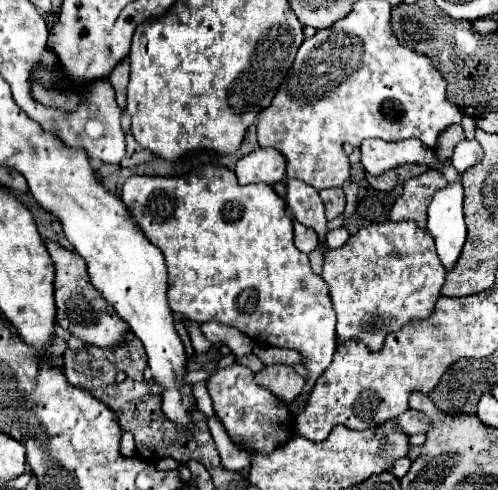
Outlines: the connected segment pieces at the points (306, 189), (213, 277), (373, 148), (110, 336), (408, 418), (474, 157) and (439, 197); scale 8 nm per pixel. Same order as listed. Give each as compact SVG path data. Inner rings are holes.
M286 178L286 204L292 212L292 216L302 222L308 228L314 228L318 234L318 244L320 248L324 248L324 256L328 252L324 240L326 240L326 232L328 232L328 220L324 216L324 202L318 196L318 190L296 180L296 178Z
M206 166L200 168L188 176L182 178L158 178L158 176L130 176L124 184L122 190L122 202L128 208L128 214L132 216L130 220L134 220L134 224L144 232L144 236L162 250L164 258L166 258L166 268L168 268L168 304L172 308L172 312L204 324L204 322L220 322L226 326L234 326L240 332L244 332L246 336L250 336L254 342L268 342L270 346L278 346L278 348L294 348L298 350L304 358L306 358L306 370L310 372L310 378L306 380L304 392L310 392L316 378L322 374L322 370L326 370L332 362L332 354L336 350L336 332L334 332L334 324L336 324L336 312L332 306L332 298L328 292L328 284L324 284L324 278L314 274L310 270L310 262L308 256L304 256L296 246L294 246L294 230L292 230L292 218L286 212L284 200L272 190L272 186L266 184L252 184L252 186L240 186L236 182L236 176L232 170L228 168L220 168L220 166Z
M364 140L362 146L362 166L368 174L380 176L382 172L402 166L402 164L428 164L428 168L440 170L440 162L436 162L434 152L422 144L420 140Z
M46 242L46 248L56 264L56 278L54 278L54 298L58 310L58 324L68 330L70 334L78 336L84 344L96 348L116 348L126 340L128 326L116 310L104 300L104 296L90 284L90 276L86 272L86 262L76 252L62 248L56 242Z
M408 410L408 412L400 414L398 424L400 424L400 428L404 428L404 432L408 436L426 434L430 430L430 420L422 412L416 412L416 410Z
M472 138L472 140L464 140L454 148L454 156L452 156L452 166L464 174L466 168L476 166L482 160L482 148L480 144Z
M460 180L436 192L428 206L428 232L436 240L436 250L442 264L450 270L460 256L466 241L463 214L464 189Z

